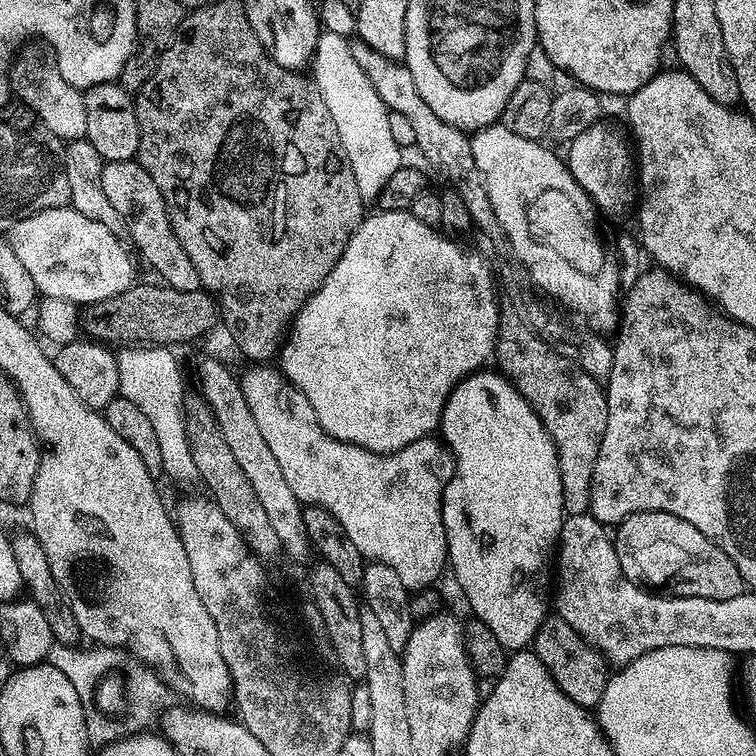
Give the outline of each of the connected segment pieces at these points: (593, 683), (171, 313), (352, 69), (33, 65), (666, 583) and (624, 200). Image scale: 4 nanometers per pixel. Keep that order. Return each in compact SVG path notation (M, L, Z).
M555 614L545 616L542 626L538 626L538 634L532 639L530 648L540 659L542 666L546 666L550 678L554 678L566 698L589 710L599 705L608 685L610 665L591 644L580 637L578 630L574 630L570 622Z
M136 282L122 294L114 294L114 298L106 298L97 304L87 305L85 312L88 313L85 316L83 313L82 316L82 326L88 330L87 335L108 346L177 346L176 344L184 344L206 335L215 324L218 324L218 305L207 292L174 290L156 284Z
M321 31L310 76L326 102L326 110L330 110L330 118L334 118L334 126L338 126L338 138L354 170L354 182L358 182L358 194L365 202L375 201L382 186L390 182L390 174L402 166L402 149L390 135L388 107L378 98L378 90L370 86L358 62L354 62L349 41L342 34Z
M28 42L19 49L18 55L11 61L8 69L8 82L10 92L13 97L17 96L22 103L28 104L28 108L41 120L43 131L52 132L65 142L73 140L82 140L86 137L86 102L84 101L84 92L74 87L58 70L58 58L54 50L48 44L43 42Z
M639 512L621 520L614 532L618 566L630 582L669 596L725 600L741 596L746 585L738 566L702 530L665 512Z
M605 122L591 124L568 145L566 163L570 174L589 195L596 208L612 220L624 220L633 215L638 204L638 188L634 183L634 152L616 128Z

